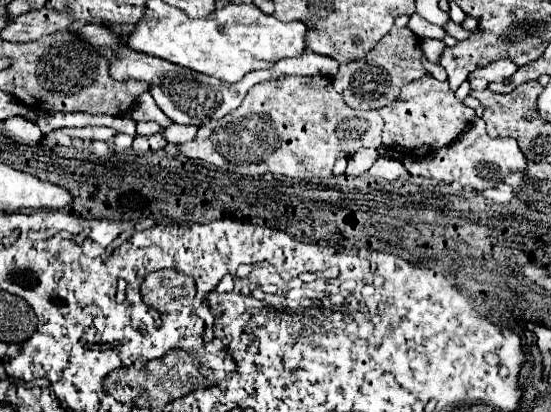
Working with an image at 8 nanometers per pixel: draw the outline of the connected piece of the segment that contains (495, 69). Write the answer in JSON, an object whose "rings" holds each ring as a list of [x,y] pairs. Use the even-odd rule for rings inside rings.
{"rings":[[[499,59],[497,63],[489,63],[487,67],[481,67],[477,71],[473,71],[469,75],[469,79],[475,79],[475,77],[481,77],[481,79],[487,79],[487,81],[509,81],[509,77],[517,71],[517,65],[511,63],[509,59]]]}

